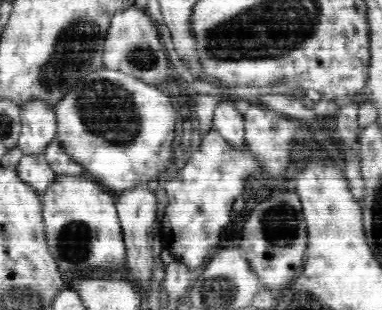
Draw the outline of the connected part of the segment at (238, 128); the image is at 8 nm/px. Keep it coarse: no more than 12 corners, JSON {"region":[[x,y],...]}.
{"region":[[223,98],[213,126],[233,150],[244,148],[243,114]]}

